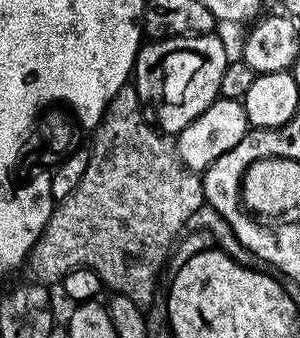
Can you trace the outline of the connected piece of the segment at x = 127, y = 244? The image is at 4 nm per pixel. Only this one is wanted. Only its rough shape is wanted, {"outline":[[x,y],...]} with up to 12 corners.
{"outline":[[127,82],[28,269],[143,310],[202,178]]}

